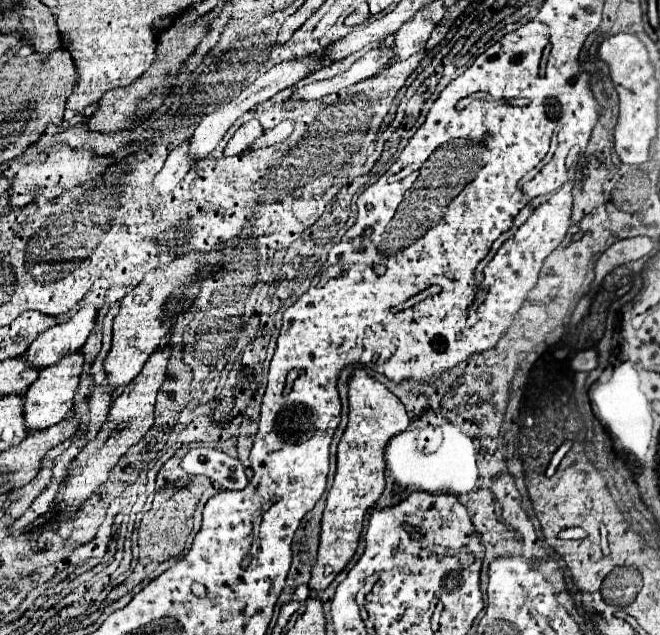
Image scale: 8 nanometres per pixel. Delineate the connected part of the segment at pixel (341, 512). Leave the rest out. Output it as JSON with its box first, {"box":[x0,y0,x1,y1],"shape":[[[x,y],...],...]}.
{"box":[309,368,409,590],"shape":[[[363,368],[351,372],[347,382],[349,394],[349,424],[337,446],[337,474],[329,490],[321,518],[321,544],[317,564],[311,570],[309,590],[325,590],[333,578],[347,566],[357,550],[363,530],[365,512],[379,500],[385,490],[384,452],[387,442],[409,426],[403,402],[389,392],[381,382],[371,378]]]}

